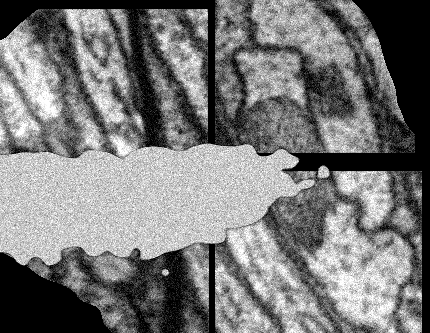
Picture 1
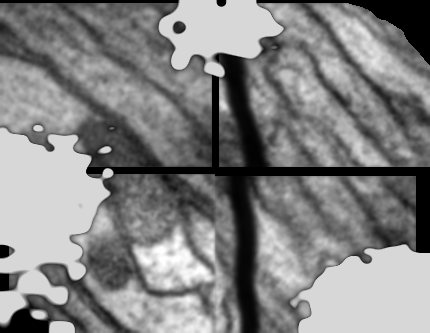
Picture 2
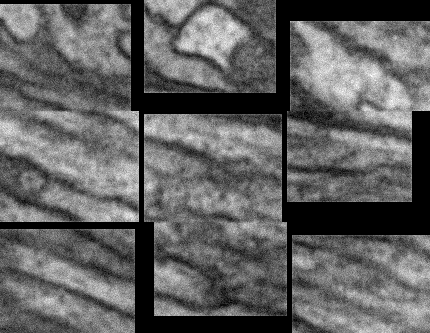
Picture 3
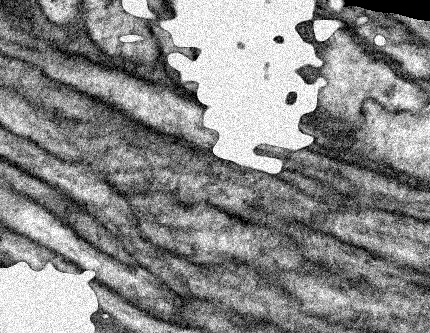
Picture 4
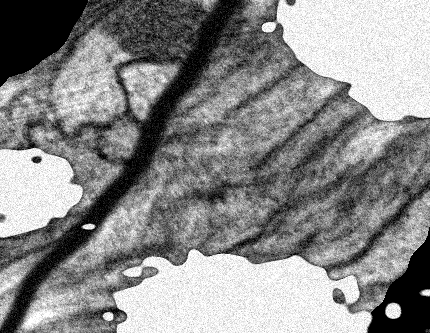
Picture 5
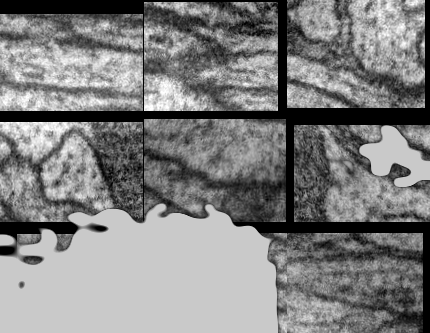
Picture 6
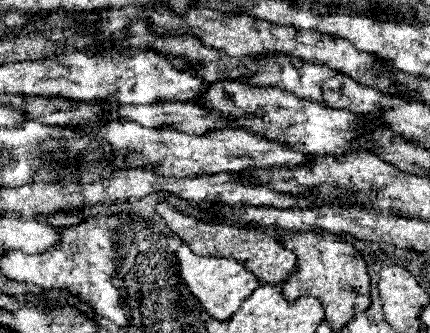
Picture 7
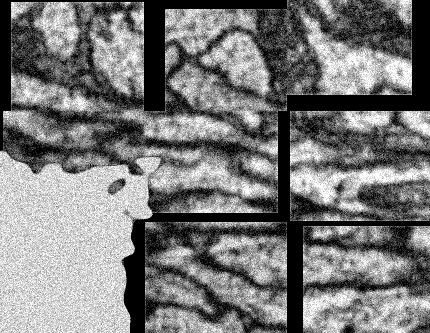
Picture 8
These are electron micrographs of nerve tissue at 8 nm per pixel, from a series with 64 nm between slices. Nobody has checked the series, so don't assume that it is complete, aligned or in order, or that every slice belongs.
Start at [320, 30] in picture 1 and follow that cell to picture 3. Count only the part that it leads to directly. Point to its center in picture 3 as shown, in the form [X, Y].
[296, 49]

